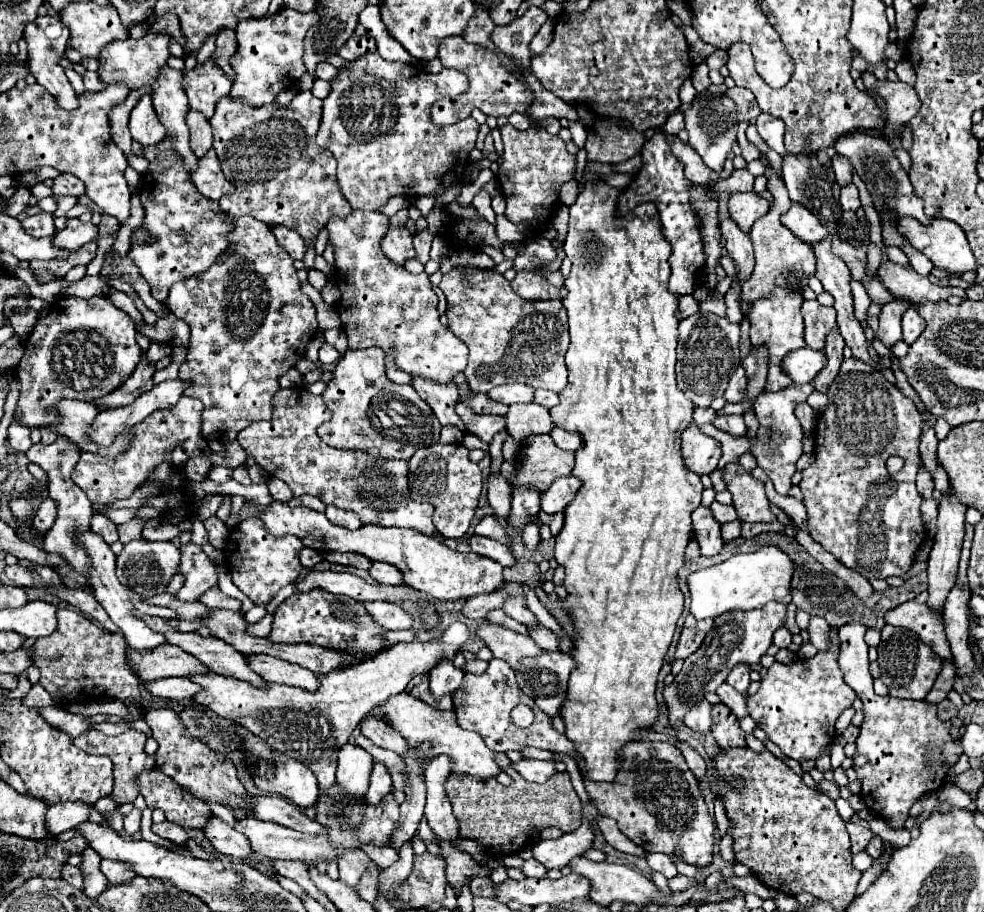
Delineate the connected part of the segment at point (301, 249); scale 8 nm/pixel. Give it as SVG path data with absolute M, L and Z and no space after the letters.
M277 225L273 227L273 233L277 237L277 243L293 257L293 259L303 259L305 257L305 251L307 251L307 245L305 245L305 239L295 233L293 229L287 229L283 225Z

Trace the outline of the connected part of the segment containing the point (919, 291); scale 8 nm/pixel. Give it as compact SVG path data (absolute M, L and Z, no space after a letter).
M885 263L877 269L877 275L881 277L883 285L891 291L893 297L901 299L901 301L909 301L913 305L921 305L921 301L943 301L949 295L966 297L964 289L959 287L941 287L933 281L929 281L929 277L923 277L919 273L915 273L913 267L901 267L895 263Z

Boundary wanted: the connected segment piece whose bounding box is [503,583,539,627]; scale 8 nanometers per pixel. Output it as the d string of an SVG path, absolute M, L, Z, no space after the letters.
M503 583L503 589L513 595L513 599L503 607L503 611L505 611L511 619L519 621L519 623L525 625L525 627L535 627L535 625L539 625L537 617L523 605L523 597L521 597L519 585L517 585L517 583Z

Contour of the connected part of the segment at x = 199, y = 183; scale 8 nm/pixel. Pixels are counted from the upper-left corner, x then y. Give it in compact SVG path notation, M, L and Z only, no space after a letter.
M211 149L203 159L199 159L199 169L195 169L195 177L191 177L197 191L207 199L221 199L227 193L233 193L233 185L223 177L217 153Z

